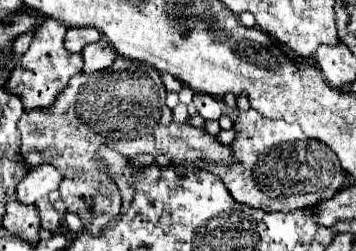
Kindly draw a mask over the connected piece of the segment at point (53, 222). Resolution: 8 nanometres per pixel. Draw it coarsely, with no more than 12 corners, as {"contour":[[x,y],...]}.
{"contour":[[43,197],[39,209],[41,227],[55,233],[61,217]]}

